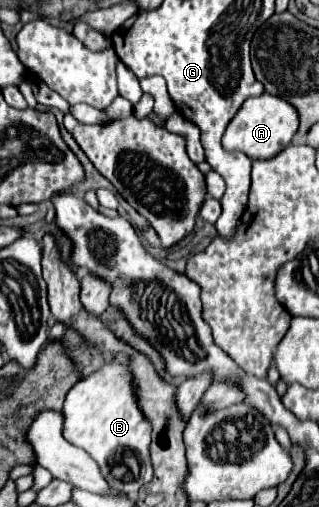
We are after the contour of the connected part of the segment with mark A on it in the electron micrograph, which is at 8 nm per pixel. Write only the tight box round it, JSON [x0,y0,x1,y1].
[223,92,299,160]

